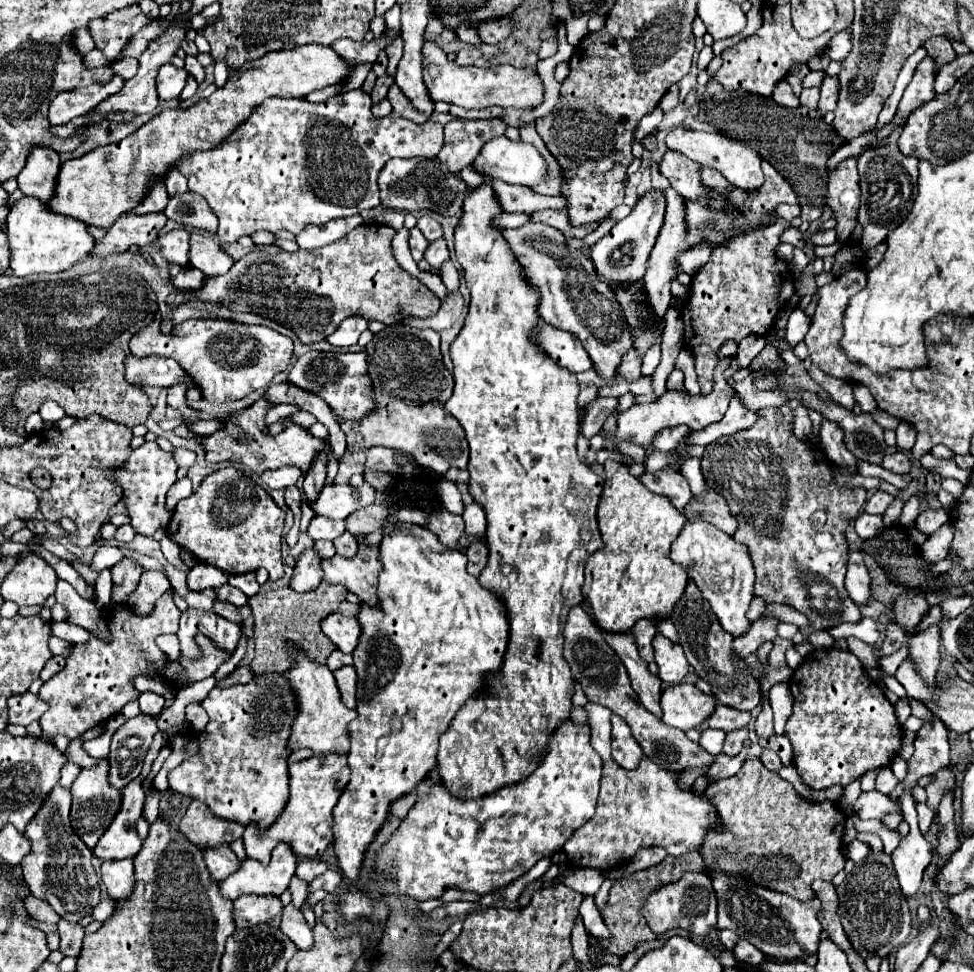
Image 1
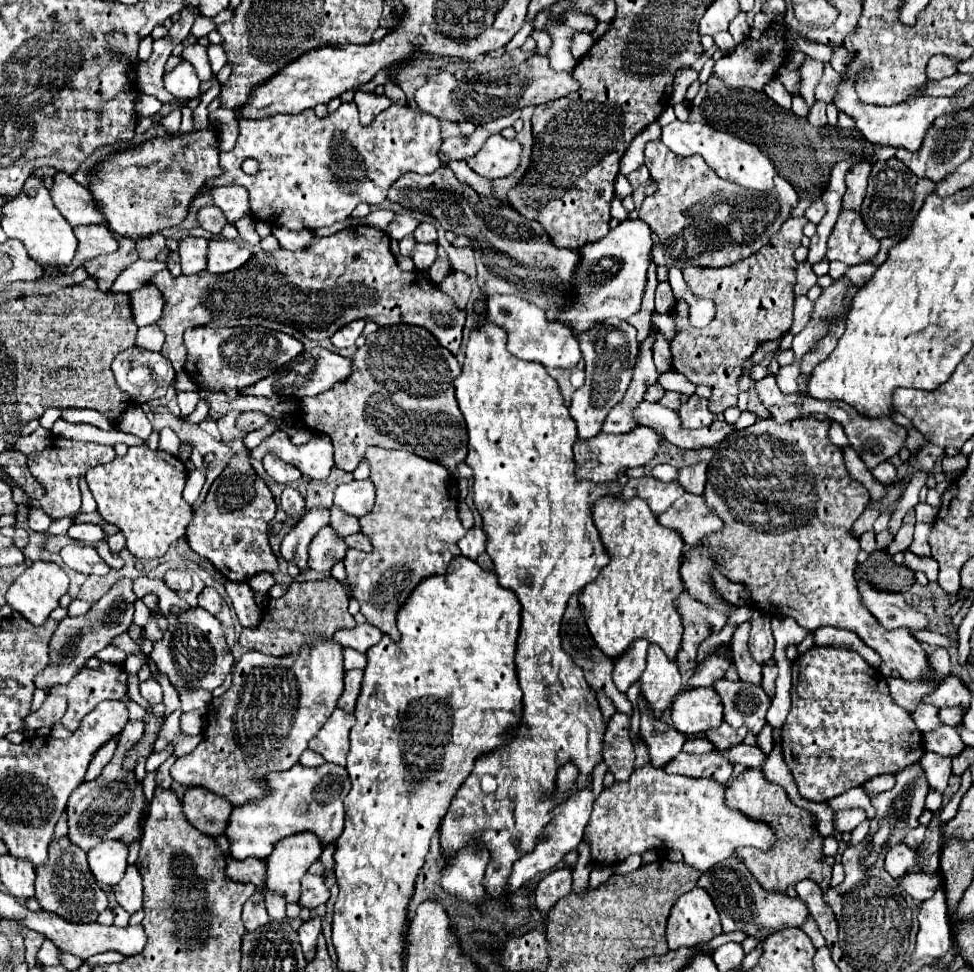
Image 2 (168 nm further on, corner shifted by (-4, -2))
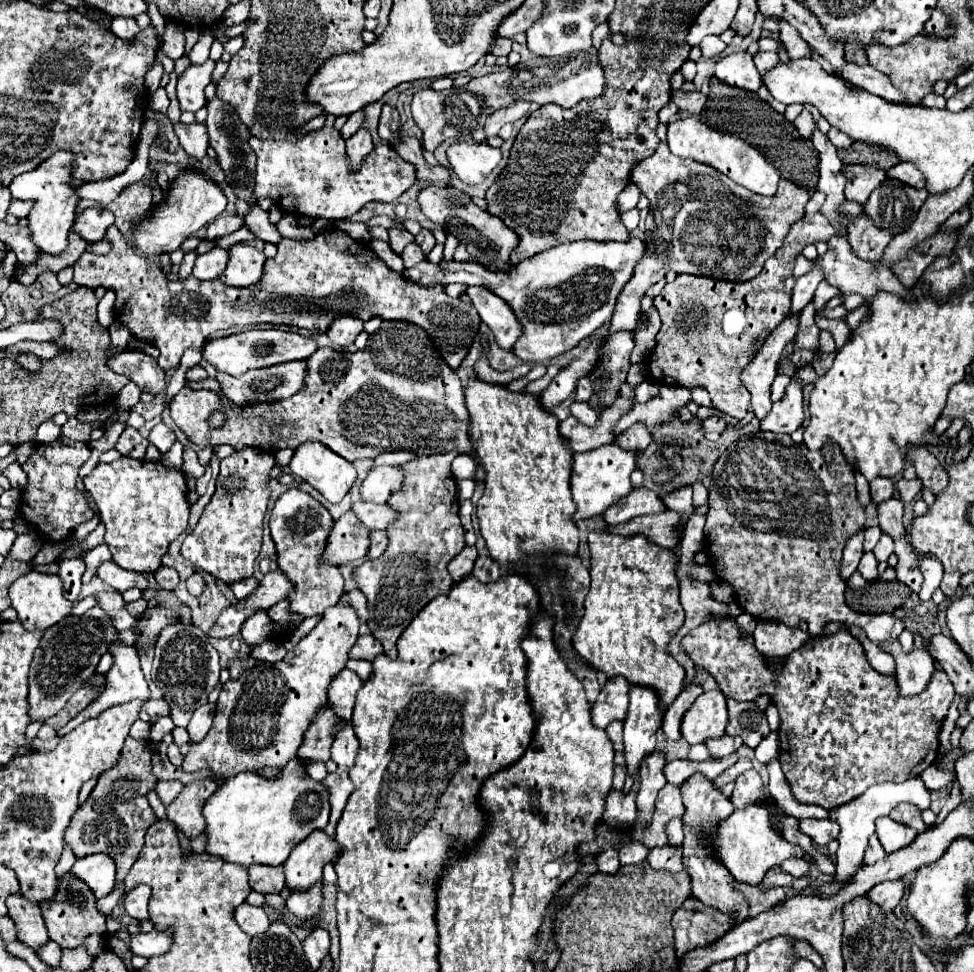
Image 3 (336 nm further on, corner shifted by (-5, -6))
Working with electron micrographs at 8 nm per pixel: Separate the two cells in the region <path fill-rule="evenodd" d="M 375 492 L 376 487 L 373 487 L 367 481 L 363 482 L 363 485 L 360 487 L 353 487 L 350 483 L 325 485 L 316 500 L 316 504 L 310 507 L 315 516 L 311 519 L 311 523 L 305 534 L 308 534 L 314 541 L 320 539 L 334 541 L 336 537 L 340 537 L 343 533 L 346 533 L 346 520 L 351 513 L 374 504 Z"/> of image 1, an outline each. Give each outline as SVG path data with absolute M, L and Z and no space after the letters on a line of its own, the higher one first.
M367 481L360 487L350 483L325 485L311 509L315 516L333 520L347 520L347 517L359 509L374 504L376 487Z
M314 516L305 534L314 541L323 539L334 541L346 533L346 520L333 520L328 517Z

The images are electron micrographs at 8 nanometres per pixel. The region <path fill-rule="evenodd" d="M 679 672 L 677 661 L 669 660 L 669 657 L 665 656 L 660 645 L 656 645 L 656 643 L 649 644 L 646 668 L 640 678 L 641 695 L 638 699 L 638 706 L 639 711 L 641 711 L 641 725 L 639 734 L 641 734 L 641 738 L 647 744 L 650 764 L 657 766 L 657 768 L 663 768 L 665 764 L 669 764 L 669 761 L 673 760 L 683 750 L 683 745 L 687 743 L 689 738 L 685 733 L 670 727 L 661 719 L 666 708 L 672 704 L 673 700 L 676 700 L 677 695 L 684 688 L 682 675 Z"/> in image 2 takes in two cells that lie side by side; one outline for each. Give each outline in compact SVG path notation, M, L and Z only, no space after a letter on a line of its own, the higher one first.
M649 644L646 668L641 674L641 695L646 697L654 716L662 717L666 708L676 700L683 687L676 660L669 660L660 645Z
M640 695L638 706L641 711L639 734L647 744L650 764L663 768L683 750L683 745L689 737L667 725L661 717L654 716L645 696Z

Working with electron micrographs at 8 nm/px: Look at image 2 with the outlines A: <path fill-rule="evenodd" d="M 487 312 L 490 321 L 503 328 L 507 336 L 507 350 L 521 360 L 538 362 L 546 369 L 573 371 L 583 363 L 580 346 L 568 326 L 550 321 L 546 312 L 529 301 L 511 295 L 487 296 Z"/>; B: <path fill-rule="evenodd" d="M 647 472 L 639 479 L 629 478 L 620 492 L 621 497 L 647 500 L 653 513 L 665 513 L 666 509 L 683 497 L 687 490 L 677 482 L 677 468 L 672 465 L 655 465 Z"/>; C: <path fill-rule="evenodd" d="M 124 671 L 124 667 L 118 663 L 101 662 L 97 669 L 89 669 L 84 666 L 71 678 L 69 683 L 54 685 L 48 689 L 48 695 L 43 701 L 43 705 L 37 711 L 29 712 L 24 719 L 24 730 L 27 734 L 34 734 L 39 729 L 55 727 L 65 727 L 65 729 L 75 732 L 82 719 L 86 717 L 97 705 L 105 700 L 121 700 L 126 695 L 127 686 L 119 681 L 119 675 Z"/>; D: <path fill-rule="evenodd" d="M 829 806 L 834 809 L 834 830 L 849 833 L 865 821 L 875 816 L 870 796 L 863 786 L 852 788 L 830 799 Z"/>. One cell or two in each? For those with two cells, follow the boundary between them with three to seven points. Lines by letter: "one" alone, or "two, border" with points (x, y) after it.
A: one
B: two, border (647, 473), (663, 481), (676, 480)
C: two, border (48, 695), (57, 694), (66, 701), (65, 711), (49, 727)
D: two, border (834, 812), (857, 806), (864, 810), (868, 820)

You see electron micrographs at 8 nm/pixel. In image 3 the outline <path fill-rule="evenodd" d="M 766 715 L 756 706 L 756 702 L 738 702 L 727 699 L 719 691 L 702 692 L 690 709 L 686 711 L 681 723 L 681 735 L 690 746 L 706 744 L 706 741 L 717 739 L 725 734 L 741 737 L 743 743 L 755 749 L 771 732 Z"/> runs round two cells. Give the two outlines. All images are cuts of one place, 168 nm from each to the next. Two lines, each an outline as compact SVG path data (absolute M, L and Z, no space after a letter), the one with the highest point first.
M719 691L702 692L681 723L681 735L690 746L725 735L729 723L727 698Z
M727 699L729 723L725 734L741 737L743 743L755 749L771 732L766 715L756 702Z

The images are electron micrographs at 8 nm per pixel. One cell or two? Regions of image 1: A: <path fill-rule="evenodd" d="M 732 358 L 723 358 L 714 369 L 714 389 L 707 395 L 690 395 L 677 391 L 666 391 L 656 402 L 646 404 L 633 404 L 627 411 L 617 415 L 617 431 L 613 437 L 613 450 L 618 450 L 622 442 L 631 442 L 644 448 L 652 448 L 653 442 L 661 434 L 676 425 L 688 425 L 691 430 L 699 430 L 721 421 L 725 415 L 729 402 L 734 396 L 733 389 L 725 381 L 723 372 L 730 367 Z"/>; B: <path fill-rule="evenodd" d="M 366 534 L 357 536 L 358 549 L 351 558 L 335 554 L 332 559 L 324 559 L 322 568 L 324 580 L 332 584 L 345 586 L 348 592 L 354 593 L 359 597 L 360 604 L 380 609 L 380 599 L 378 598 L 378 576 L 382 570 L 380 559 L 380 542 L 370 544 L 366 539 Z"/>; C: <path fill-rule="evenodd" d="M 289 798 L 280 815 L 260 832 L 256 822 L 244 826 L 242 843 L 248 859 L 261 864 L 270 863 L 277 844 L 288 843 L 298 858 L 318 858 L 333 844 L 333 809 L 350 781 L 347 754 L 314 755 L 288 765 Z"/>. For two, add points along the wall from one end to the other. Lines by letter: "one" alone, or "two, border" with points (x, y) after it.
A: one
B: one
C: one

